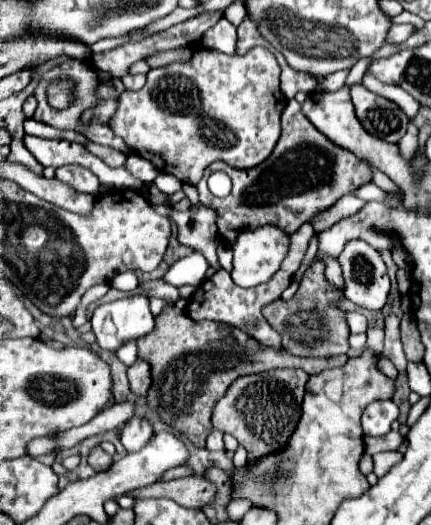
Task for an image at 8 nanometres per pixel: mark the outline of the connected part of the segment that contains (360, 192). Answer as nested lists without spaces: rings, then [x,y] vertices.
[[[367,183],[367,185],[359,187],[355,191],[355,195],[366,202],[373,201],[373,199],[381,199],[381,203],[389,203],[389,207],[393,207],[393,199],[389,199],[389,195],[383,189],[379,189],[375,183]]]

